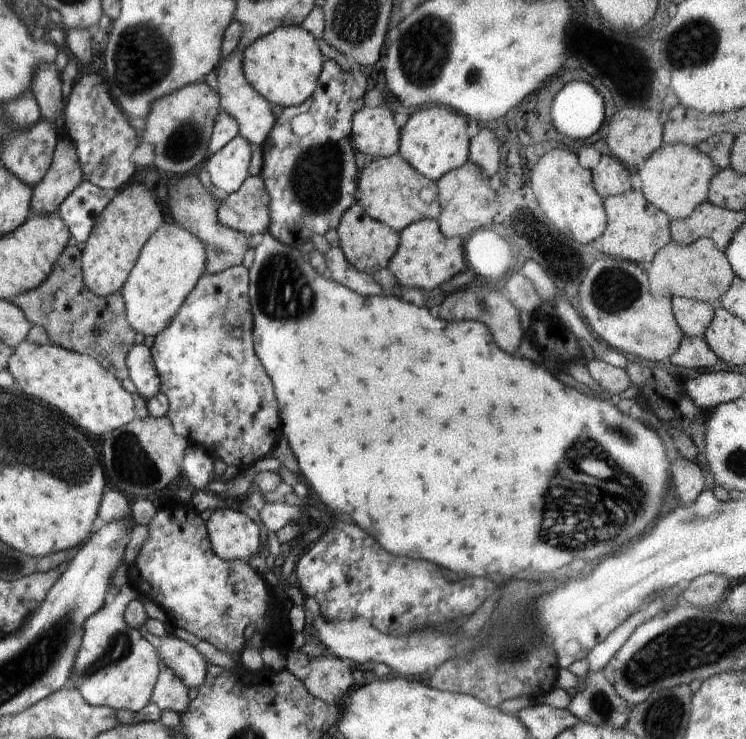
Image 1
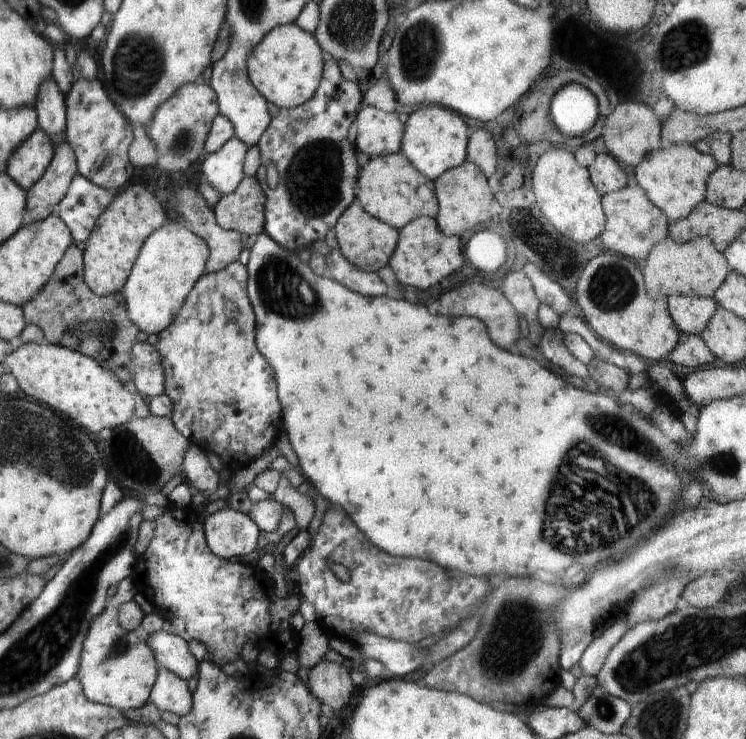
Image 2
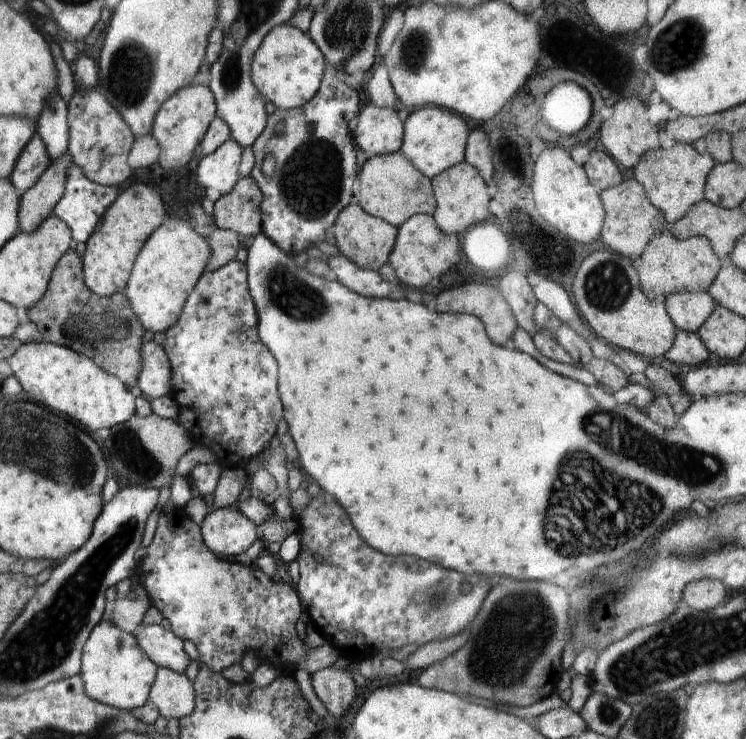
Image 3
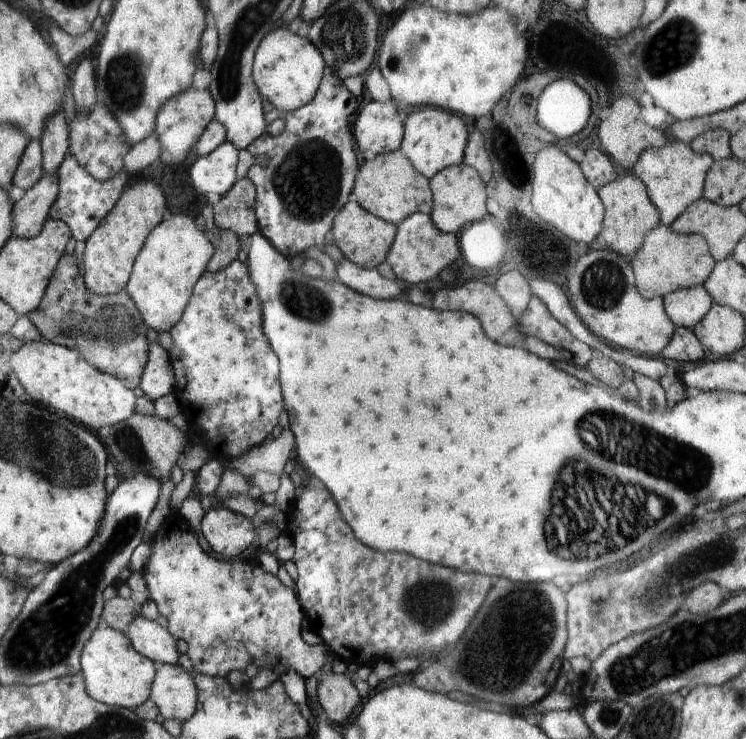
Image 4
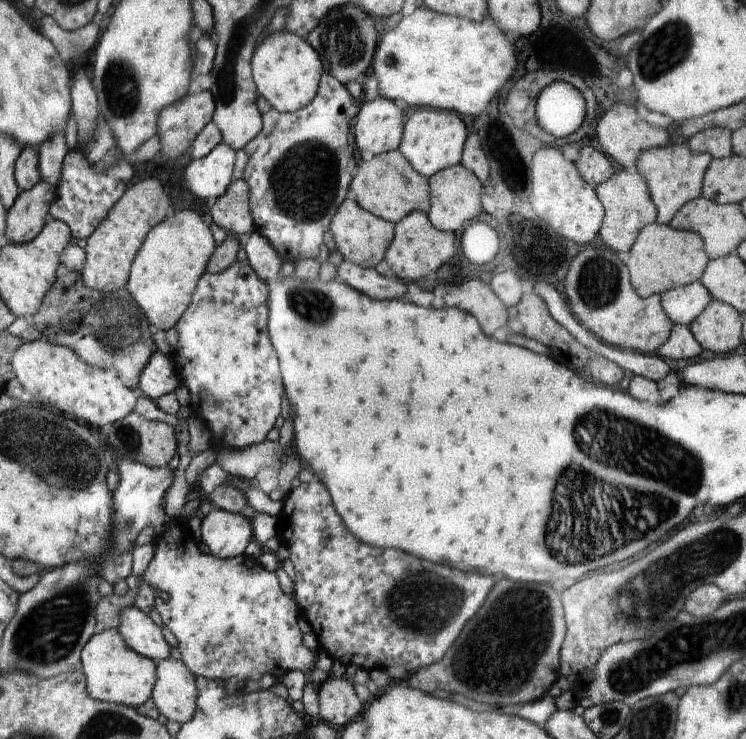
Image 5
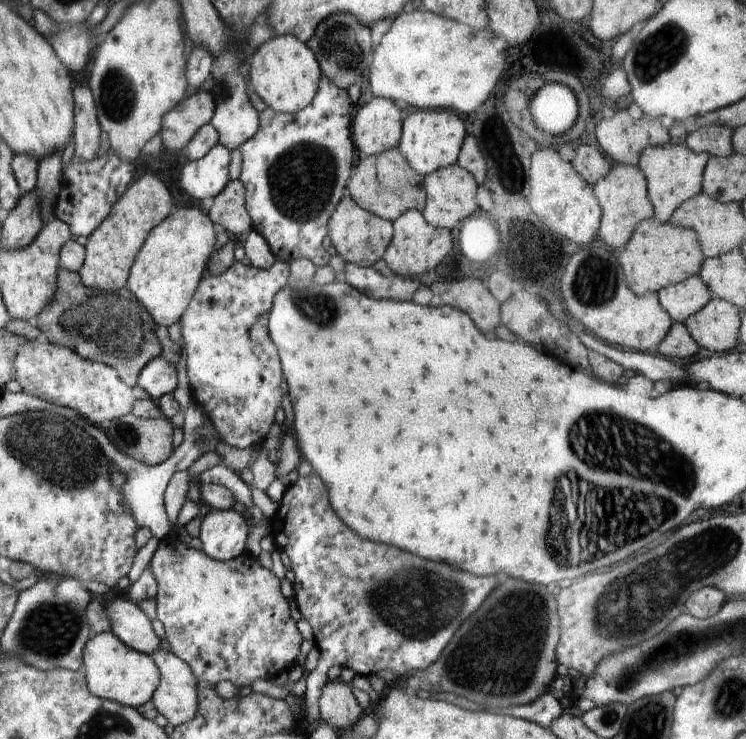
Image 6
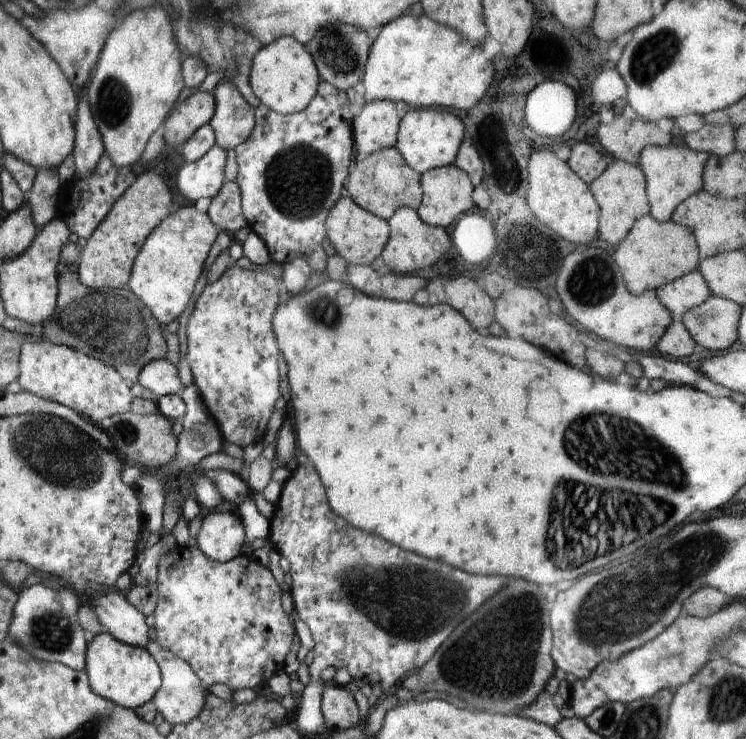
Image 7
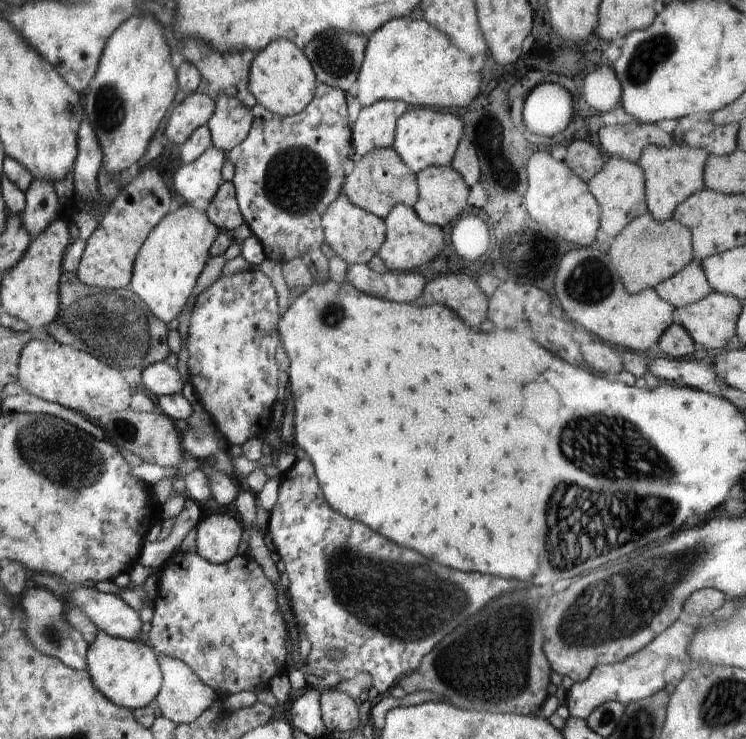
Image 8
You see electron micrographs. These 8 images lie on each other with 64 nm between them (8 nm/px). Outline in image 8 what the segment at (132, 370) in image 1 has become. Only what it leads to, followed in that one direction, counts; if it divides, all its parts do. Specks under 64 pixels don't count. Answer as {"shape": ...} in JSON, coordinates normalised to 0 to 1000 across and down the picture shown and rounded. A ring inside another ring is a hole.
{"shape":[[[214,488],[190,502],[189,520],[208,536],[216,537],[241,532],[249,517],[224,488]]]}

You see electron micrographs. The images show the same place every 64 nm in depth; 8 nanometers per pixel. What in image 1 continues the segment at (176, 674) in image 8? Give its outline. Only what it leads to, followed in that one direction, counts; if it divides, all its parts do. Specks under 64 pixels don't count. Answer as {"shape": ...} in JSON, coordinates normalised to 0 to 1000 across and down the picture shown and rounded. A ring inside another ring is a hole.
{"shape":[[[216,894],[213,915],[202,940],[202,950],[206,950],[216,963],[225,959],[241,968],[252,961],[256,950],[253,931]]]}

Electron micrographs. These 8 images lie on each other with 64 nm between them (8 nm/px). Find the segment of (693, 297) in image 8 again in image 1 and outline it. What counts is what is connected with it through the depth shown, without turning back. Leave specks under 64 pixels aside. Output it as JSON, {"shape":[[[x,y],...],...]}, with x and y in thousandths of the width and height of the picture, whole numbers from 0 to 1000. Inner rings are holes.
{"shape":[[[902,402],[901,425],[906,438],[921,455],[942,456],[958,425],[958,413],[941,406]]]}

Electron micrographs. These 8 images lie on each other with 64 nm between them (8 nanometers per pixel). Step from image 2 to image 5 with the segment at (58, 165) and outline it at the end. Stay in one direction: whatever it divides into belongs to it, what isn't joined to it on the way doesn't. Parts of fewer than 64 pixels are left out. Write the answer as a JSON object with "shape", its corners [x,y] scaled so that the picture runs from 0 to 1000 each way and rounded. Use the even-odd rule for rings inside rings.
{"shape":[[[55,244],[46,254],[31,258],[25,267],[20,268],[19,276],[9,284],[9,323],[13,329],[29,330],[34,327],[46,326],[48,321],[58,311],[58,306],[62,303],[62,298],[67,291],[68,273],[78,265],[74,260],[76,253]]]}

